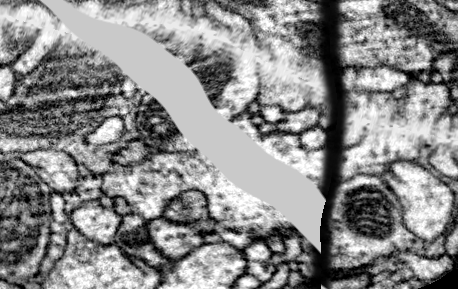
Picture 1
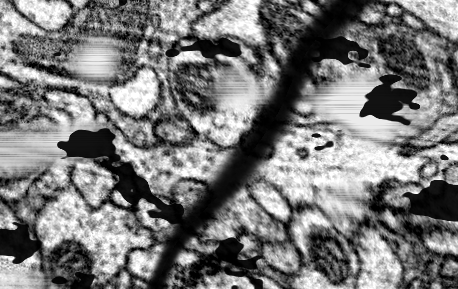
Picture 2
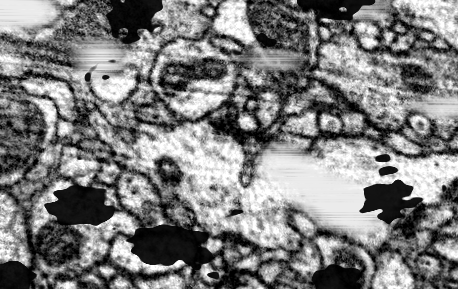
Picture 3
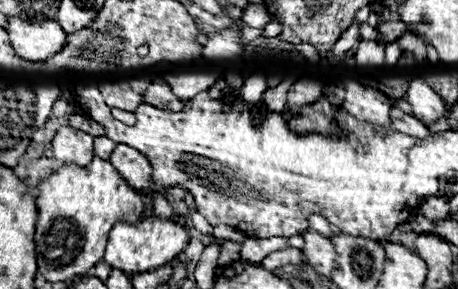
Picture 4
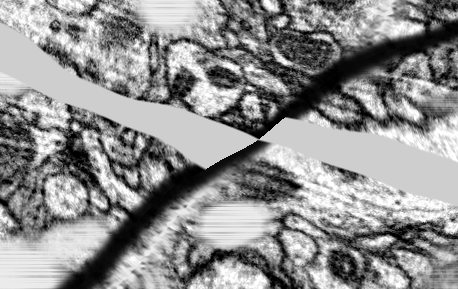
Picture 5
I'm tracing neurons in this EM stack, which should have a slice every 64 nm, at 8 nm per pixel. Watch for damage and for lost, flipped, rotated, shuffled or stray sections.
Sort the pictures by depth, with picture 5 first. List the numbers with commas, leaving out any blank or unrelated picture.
5, 4, 3, 2, 1

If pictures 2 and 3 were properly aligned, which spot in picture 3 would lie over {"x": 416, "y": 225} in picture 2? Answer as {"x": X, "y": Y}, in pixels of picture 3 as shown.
{"x": 436, "y": 239}

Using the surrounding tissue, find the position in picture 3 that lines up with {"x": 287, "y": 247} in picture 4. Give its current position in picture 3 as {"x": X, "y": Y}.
{"x": 285, "y": 258}

